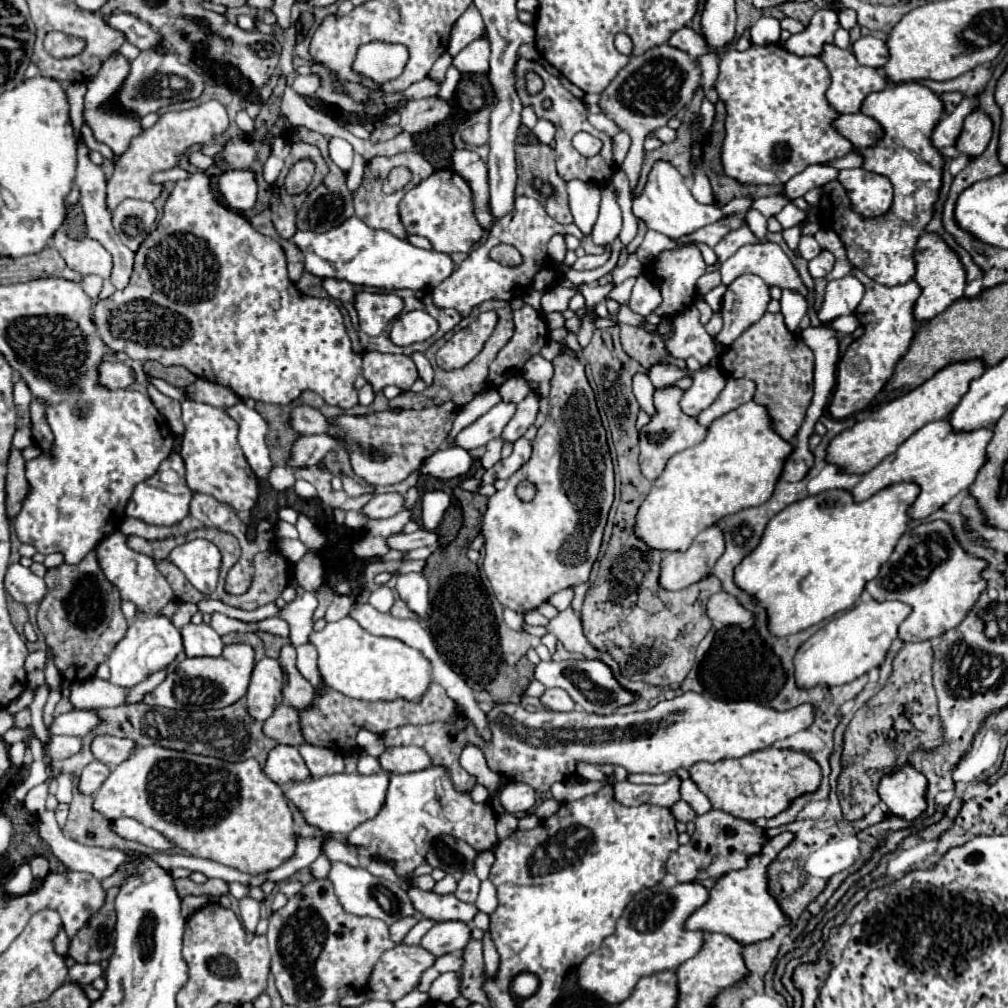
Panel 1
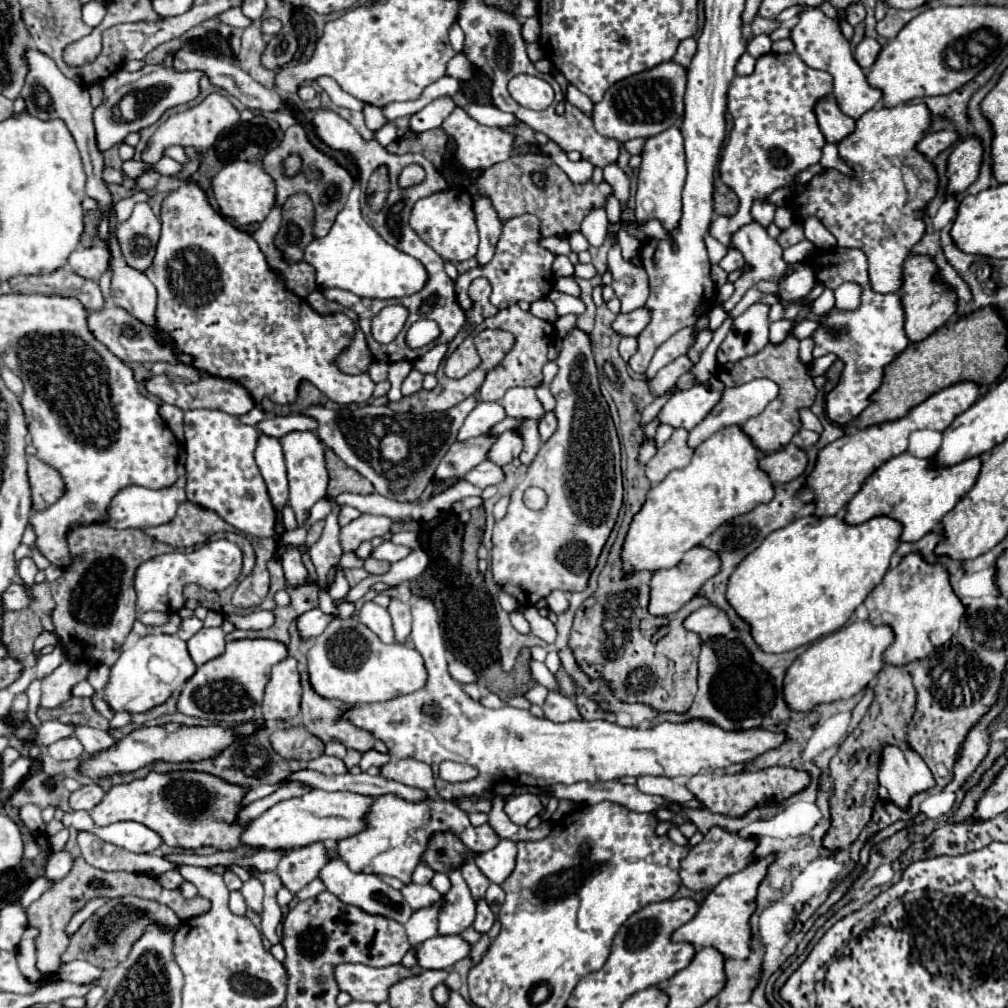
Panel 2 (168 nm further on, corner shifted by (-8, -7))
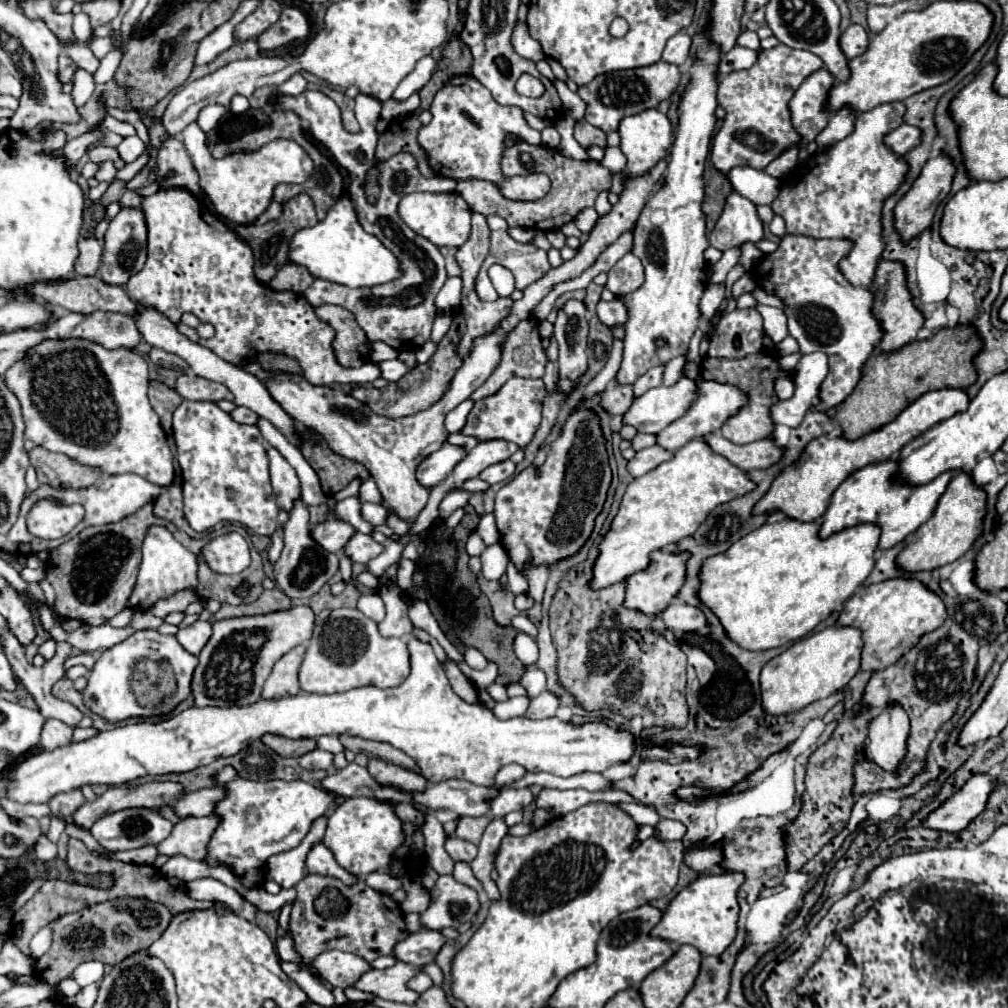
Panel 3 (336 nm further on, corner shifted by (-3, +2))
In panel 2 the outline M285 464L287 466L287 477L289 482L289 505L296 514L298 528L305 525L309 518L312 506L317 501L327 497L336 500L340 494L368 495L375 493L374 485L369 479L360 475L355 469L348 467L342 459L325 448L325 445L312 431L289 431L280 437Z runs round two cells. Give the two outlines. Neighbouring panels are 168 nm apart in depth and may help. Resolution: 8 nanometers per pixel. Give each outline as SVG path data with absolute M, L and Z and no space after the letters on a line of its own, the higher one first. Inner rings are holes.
M289 431L280 437L285 464L287 466L287 477L289 482L289 505L296 514L298 528L305 525L309 518L312 506L317 501L327 497L327 486L329 486L329 475L326 470L325 445L312 431Z
M325 448L325 462L329 475L327 498L336 500L340 494L368 495L375 493L374 485L369 479L360 475L355 469L348 467L329 448Z

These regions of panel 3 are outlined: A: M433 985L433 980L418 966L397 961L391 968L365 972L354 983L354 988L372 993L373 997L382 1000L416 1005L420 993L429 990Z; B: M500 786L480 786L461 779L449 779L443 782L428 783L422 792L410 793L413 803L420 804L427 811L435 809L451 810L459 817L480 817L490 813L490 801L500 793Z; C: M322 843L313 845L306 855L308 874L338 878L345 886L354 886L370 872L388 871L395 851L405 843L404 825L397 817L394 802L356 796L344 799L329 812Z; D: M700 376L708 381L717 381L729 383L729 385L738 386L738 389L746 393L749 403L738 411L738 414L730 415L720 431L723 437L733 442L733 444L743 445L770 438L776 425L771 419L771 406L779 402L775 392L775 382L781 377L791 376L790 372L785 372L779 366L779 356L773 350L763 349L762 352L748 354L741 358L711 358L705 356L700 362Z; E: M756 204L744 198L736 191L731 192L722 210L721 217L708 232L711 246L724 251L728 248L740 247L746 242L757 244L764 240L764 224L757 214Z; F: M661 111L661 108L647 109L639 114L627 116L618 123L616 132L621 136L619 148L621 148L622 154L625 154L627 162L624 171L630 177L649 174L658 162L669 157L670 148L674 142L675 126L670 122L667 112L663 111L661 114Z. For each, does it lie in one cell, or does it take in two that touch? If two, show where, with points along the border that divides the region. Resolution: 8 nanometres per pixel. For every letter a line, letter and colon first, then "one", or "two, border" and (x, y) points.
A: two, border (421, 971), (407, 984), (419, 993)
B: one
C: two, border (321, 843), (341, 865), (358, 878)
D: one
E: one
F: one

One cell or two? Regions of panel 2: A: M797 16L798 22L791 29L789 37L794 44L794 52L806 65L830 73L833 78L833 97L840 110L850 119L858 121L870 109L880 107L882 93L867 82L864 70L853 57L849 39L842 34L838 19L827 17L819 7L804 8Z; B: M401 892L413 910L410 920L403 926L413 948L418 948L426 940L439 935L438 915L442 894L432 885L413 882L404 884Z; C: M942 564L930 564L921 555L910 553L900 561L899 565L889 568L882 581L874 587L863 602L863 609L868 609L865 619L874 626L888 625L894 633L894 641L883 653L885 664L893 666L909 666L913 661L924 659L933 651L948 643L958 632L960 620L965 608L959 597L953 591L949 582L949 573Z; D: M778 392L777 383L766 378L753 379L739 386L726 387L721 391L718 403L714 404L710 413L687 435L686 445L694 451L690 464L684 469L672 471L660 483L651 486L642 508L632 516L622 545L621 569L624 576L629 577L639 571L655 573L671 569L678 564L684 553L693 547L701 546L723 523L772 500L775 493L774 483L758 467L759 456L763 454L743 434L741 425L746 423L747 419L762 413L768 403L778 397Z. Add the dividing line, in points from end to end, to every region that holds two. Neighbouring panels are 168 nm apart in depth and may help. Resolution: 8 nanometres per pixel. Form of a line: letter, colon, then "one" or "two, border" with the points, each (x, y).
A: one
B: two, border (440, 902), (434, 902), (429, 906), (413, 911)
C: one
D: two, border (740, 426), (726, 426), (714, 432), (692, 449)

